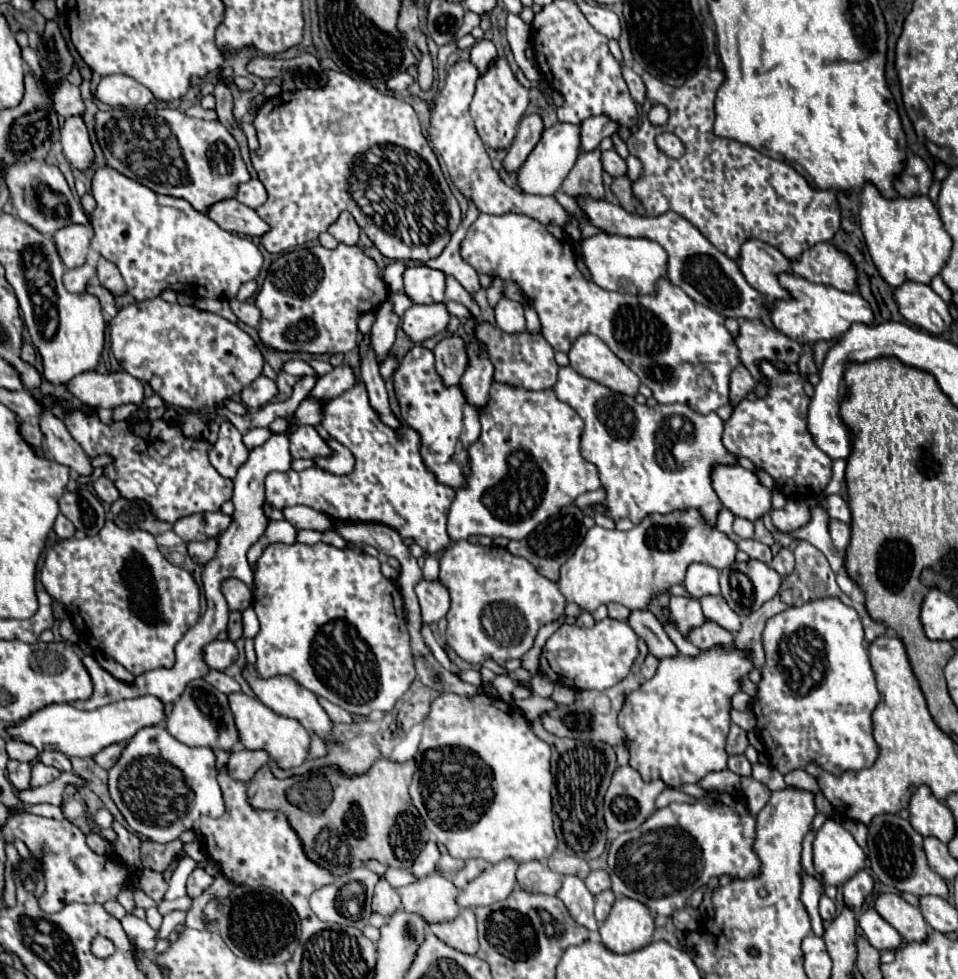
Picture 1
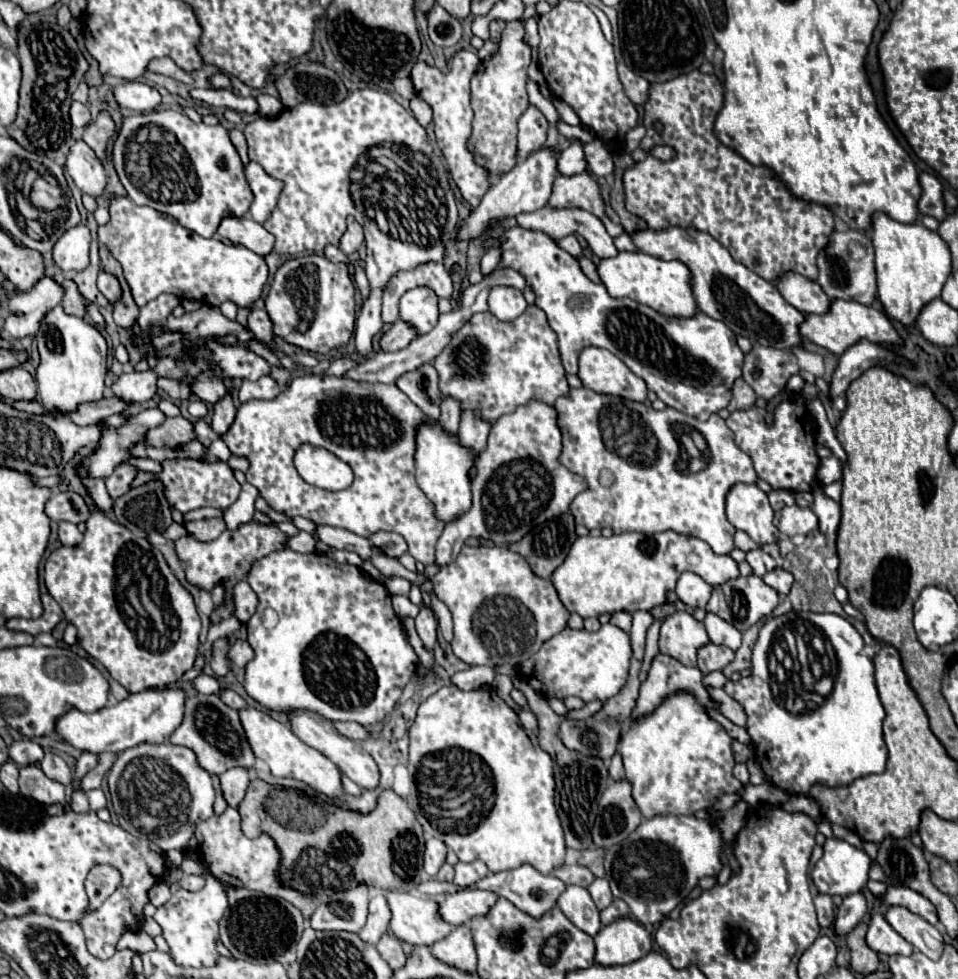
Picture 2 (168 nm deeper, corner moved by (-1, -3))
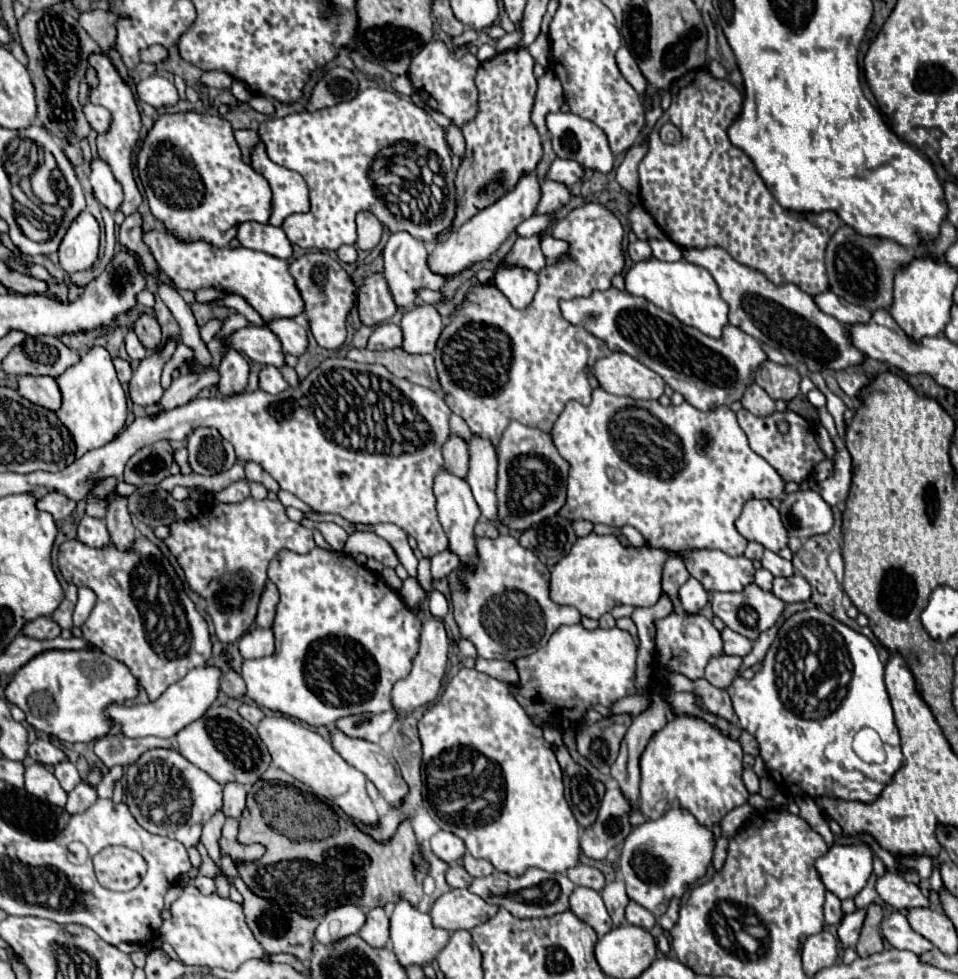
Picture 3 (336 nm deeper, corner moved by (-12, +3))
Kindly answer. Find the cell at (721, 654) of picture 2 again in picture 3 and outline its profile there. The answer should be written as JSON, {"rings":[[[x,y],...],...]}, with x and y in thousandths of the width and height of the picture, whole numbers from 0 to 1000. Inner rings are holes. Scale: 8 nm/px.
{"rings":[[[749,670],[749,672],[743,672],[737,680],[737,695],[747,701],[747,703],[760,703],[766,695],[766,691],[770,688],[772,684],[772,678],[775,678],[775,672],[770,670]]]}

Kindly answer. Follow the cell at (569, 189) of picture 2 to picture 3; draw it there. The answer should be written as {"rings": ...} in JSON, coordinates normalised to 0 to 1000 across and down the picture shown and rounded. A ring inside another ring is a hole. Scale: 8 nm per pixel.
{"rings":[[[566,184],[564,194],[566,194],[566,200],[564,200],[564,208],[559,210],[557,219],[572,219],[595,206],[595,194],[589,188]]]}

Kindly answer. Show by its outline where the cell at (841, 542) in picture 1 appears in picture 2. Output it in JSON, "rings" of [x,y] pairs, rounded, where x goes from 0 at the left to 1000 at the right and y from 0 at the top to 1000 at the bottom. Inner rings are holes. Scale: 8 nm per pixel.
{"rings":[[[857,498],[849,501],[849,507],[851,507],[851,513],[849,513],[847,521],[855,529],[855,543],[861,547],[872,547],[876,541],[876,531],[878,531],[876,515],[870,513],[867,509],[863,509],[857,503]]]}

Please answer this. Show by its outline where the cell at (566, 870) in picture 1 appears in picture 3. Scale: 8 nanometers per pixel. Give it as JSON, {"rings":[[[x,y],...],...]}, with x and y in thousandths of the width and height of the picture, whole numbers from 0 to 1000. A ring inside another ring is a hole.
{"rings":[[[599,885],[595,889],[591,889],[591,895],[601,903],[601,905],[612,905],[618,907],[622,911],[626,911],[630,907],[630,895],[626,889],[618,887],[618,885]]]}

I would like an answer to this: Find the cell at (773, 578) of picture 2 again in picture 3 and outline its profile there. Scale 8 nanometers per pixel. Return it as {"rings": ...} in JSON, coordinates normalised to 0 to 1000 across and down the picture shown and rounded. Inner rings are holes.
{"rings":[[[837,588],[808,590],[806,607],[812,609],[814,613],[818,613],[820,617],[841,615],[841,613],[846,613],[846,597]]]}

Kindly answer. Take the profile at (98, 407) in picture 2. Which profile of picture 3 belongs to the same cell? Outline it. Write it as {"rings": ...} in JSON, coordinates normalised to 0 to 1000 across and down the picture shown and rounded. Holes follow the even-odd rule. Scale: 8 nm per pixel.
{"rings":[[[177,347],[175,353],[171,353],[169,358],[161,360],[159,364],[154,364],[146,370],[144,378],[140,380],[140,384],[136,388],[136,407],[140,413],[159,415],[169,407],[171,398],[167,394],[167,380],[169,380],[169,374],[173,372],[173,368],[180,366],[182,358],[184,358],[184,349]]]}

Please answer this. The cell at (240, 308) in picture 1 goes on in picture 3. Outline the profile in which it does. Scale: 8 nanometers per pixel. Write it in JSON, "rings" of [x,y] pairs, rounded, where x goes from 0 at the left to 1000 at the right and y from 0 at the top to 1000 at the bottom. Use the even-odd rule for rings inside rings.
{"rings":[[[286,327],[280,331],[286,341],[292,345],[296,360],[313,366],[322,355],[322,341],[315,331],[309,327]]]}

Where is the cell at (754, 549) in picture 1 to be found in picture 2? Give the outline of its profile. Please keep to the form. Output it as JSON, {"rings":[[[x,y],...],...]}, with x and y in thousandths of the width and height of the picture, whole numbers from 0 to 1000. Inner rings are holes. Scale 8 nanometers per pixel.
{"rings":[[[794,560],[782,562],[782,564],[780,564],[780,574],[784,576],[784,580],[786,580],[786,584],[788,584],[790,588],[796,588],[799,584],[803,584],[803,582],[807,582],[807,580],[811,578],[809,572],[807,572],[803,566],[799,566]]]}

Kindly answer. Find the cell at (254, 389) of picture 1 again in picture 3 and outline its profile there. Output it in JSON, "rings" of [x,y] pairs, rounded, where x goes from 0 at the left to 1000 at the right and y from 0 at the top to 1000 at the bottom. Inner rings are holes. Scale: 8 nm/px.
{"rings":[[[276,374],[271,380],[271,396],[282,402],[292,402],[301,396],[301,392],[288,374]]]}

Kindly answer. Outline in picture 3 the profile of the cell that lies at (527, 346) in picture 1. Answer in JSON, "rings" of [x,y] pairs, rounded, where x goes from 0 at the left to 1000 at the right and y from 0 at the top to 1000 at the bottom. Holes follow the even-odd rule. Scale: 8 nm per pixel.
{"rings":[[[610,206],[599,212],[589,225],[582,225],[576,233],[576,241],[593,247],[593,264],[585,266],[576,272],[568,272],[562,278],[562,298],[547,317],[534,315],[530,304],[514,290],[497,290],[493,292],[484,306],[468,321],[468,329],[457,345],[453,360],[453,374],[459,386],[463,411],[468,417],[478,423],[493,439],[493,443],[511,449],[520,456],[526,437],[532,429],[541,429],[547,435],[564,437],[568,441],[576,439],[576,433],[589,419],[593,409],[601,409],[610,415],[618,409],[618,394],[614,392],[614,384],[610,380],[612,374],[620,374],[624,366],[637,362],[635,353],[618,343],[610,333],[599,333],[585,321],[585,306],[595,306],[603,302],[616,302],[620,296],[635,296],[639,292],[639,284],[651,274],[651,233],[641,217],[624,206]],[[530,343],[532,343],[532,360],[534,366],[530,370]]]}

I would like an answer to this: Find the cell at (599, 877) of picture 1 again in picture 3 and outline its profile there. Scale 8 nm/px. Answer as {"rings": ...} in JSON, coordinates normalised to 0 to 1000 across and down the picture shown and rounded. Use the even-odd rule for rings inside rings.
{"rings":[[[641,899],[639,903],[635,903],[628,909],[628,917],[630,917],[630,923],[635,927],[635,934],[639,936],[641,946],[649,946],[651,944],[651,927],[658,921],[658,917],[653,913],[653,907],[651,907],[651,901]]]}

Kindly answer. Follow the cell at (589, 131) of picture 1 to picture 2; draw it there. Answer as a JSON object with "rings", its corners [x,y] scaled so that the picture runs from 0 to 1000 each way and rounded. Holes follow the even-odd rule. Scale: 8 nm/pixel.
{"rings":[[[606,143],[596,145],[596,149],[586,155],[581,172],[584,172],[584,178],[590,178],[590,180],[604,178],[604,176],[613,174],[613,170],[611,170],[611,157],[609,157],[609,145]]]}

